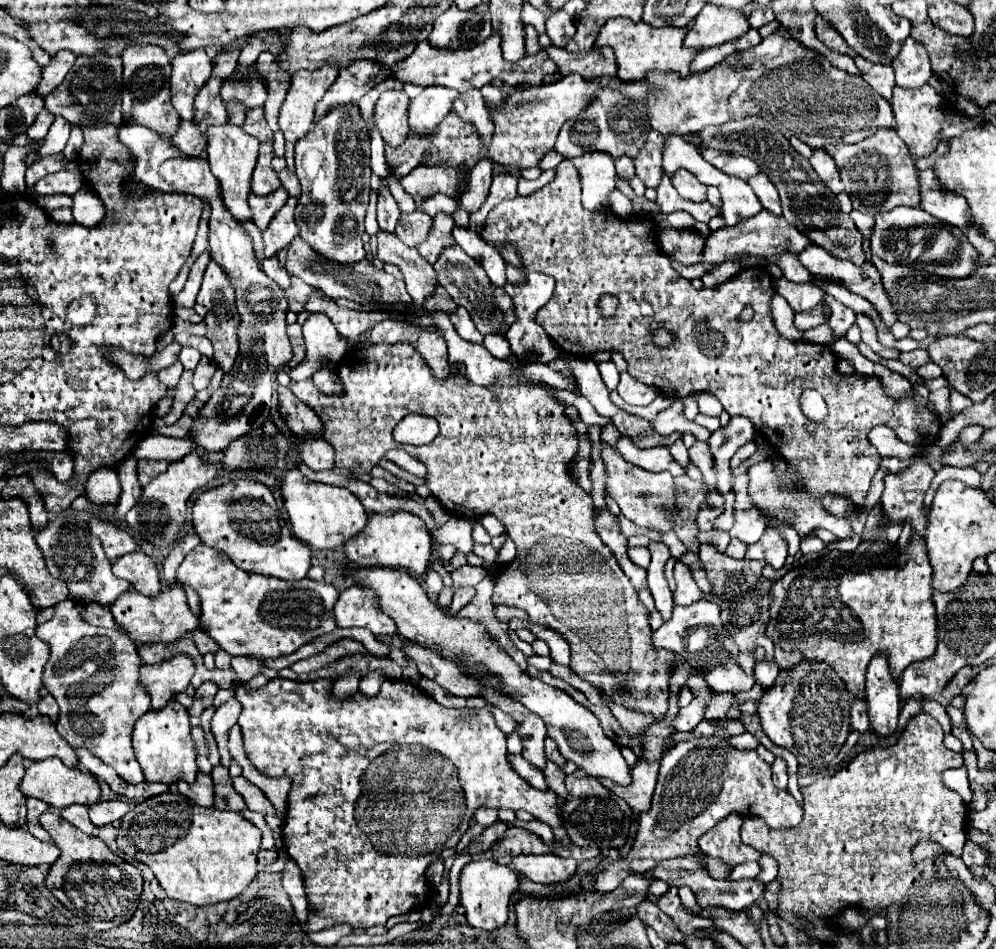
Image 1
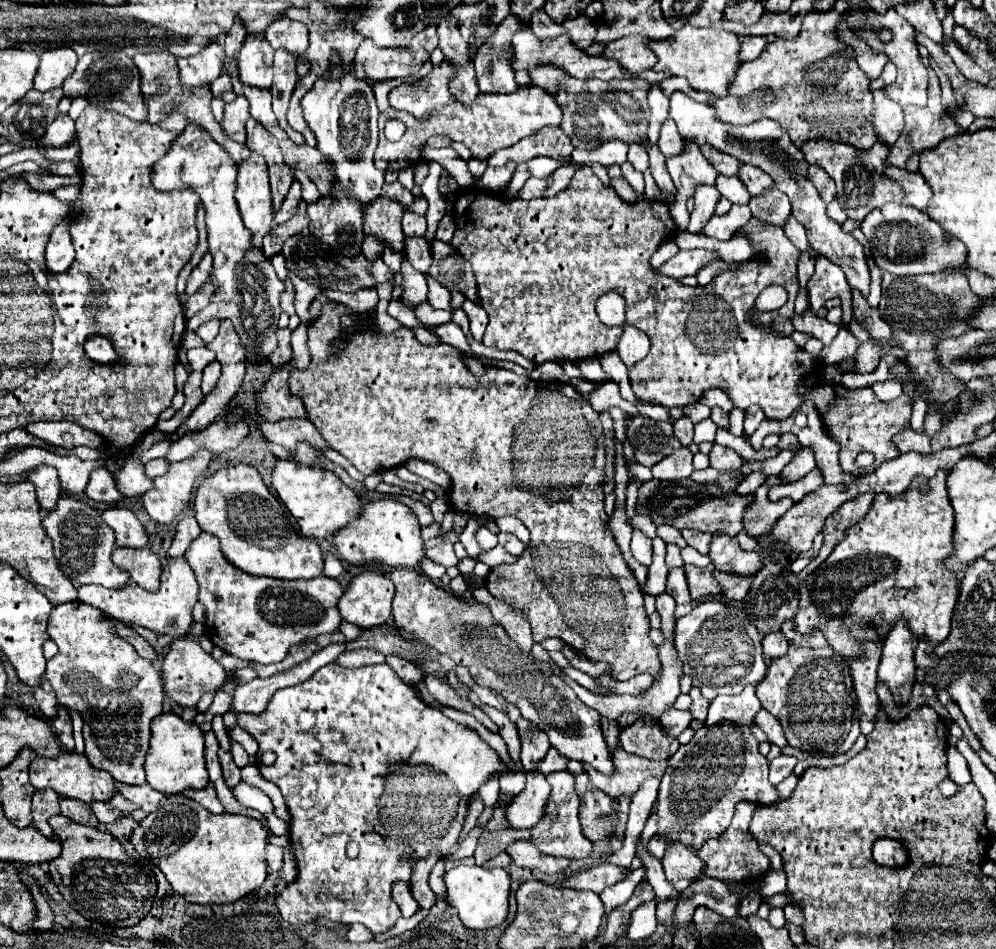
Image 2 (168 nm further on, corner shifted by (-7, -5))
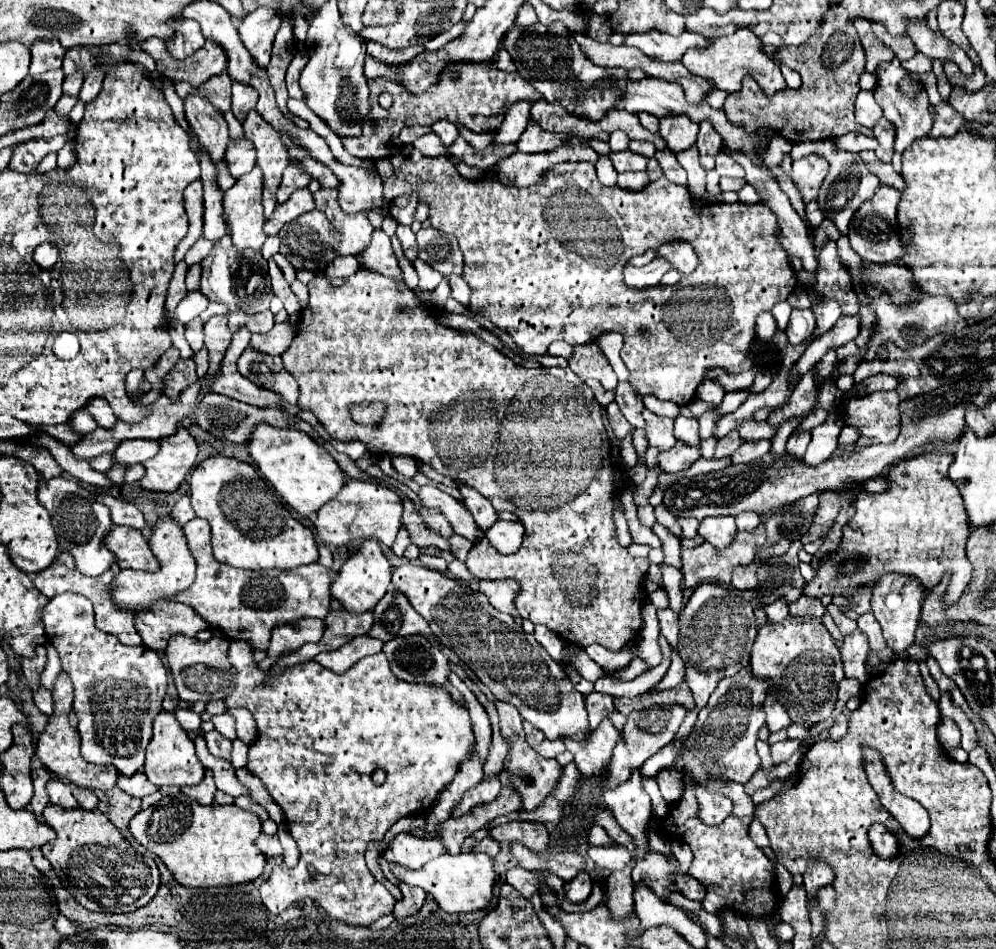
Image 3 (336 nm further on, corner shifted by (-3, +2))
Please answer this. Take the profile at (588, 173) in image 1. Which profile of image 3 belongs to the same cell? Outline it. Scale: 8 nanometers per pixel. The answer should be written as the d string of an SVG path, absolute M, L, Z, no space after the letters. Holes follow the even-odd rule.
M613 131L609 145L611 145L611 151L625 151L629 147L629 137L623 131Z

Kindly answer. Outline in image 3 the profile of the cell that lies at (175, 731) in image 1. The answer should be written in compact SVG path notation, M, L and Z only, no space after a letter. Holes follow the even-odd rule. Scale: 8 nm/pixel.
M163 711L155 717L153 723L153 739L147 745L147 755L145 755L145 775L147 779L157 785L197 785L203 779L205 767L201 765L201 761L195 755L195 745L189 739L187 731L179 725L179 721L175 719L173 713Z

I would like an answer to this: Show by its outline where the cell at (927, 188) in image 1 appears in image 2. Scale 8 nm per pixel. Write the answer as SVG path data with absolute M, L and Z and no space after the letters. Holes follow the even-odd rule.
M887 168L887 176L901 182L911 206L915 206L921 212L927 210L927 204L931 200L931 190L929 190L931 186L923 180L923 176L919 176L919 172L907 172L901 168Z

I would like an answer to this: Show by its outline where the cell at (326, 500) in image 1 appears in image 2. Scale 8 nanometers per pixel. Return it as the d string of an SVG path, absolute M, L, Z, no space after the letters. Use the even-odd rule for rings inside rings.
M277 460L273 468L273 488L287 510L297 520L301 534L309 540L329 540L339 528L351 524L361 512L361 498L347 488L333 472L307 468L289 460Z

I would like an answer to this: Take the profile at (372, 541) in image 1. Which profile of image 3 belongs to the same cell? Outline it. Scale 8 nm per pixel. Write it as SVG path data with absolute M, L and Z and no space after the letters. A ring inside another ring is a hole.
M347 479L341 493L319 509L313 525L319 541L325 545L339 547L357 539L377 539L379 543L391 547L397 531L401 529L401 511L401 499L391 489L371 481Z

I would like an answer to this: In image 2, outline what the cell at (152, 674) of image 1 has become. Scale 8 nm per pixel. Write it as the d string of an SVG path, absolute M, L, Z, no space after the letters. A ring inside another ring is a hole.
M179 638L175 640L165 658L163 658L163 668L161 668L161 678L163 678L163 690L165 694L177 702L179 706L191 708L199 702L201 694L207 690L219 690L225 682L225 670L223 666L213 660L201 646L197 640L193 638Z

